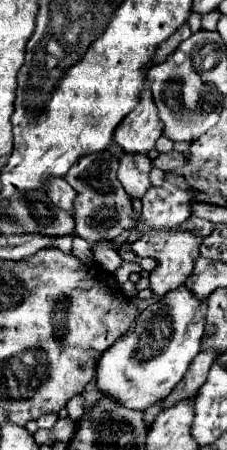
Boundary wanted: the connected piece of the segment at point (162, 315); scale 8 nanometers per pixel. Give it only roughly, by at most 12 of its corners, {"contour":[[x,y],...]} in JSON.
{"contour":[[185,285],[99,357],[99,393],[137,411],[201,351],[203,301]]}

